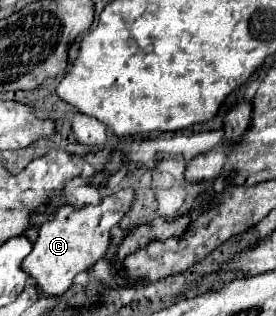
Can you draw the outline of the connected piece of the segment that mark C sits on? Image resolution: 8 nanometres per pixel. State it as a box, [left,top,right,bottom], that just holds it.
[22,187,136,295]

